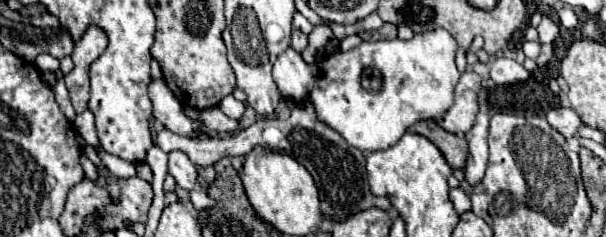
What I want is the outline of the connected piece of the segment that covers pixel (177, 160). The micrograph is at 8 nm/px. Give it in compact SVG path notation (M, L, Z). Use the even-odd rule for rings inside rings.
M181 151L169 153L169 173L175 177L177 185L183 189L193 189L197 183L197 167L189 161L189 157Z

